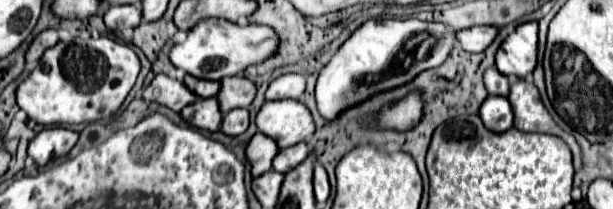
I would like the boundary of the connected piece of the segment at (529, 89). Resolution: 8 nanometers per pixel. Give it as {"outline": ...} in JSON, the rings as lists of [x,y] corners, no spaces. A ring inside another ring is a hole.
{"outline":[[[531,76],[509,78],[509,82],[511,82],[509,102],[511,102],[513,114],[515,114],[515,128],[521,132],[545,132],[545,134],[553,134],[553,136],[563,138],[573,152],[575,170],[581,170],[583,156],[581,156],[581,148],[579,148],[577,140],[555,124],[555,120],[551,118],[551,114],[547,112],[547,108],[541,102],[539,90],[533,84],[533,78]]]}

